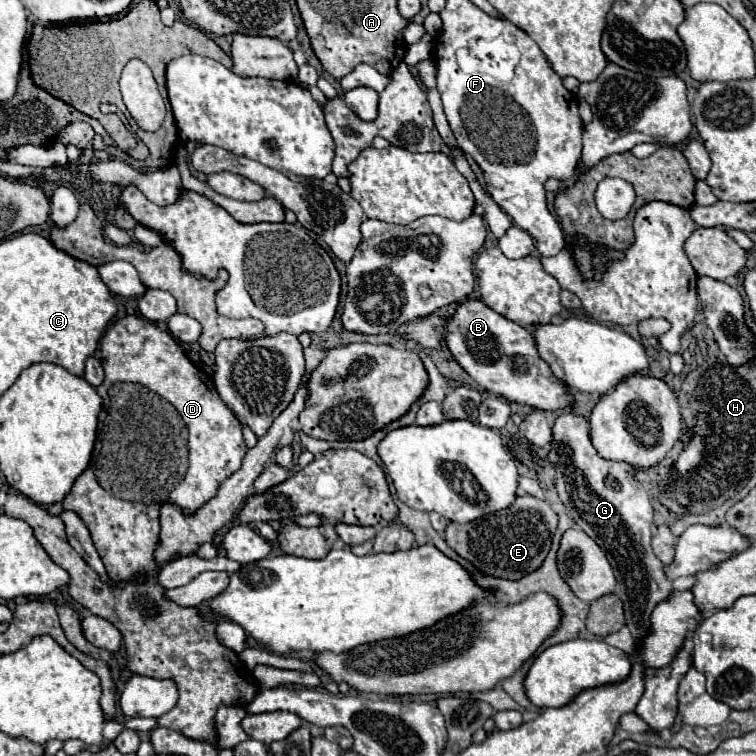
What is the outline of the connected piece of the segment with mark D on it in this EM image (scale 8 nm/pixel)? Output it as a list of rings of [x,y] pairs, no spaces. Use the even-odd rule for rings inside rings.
[[[125,315],[105,331],[101,357],[105,381],[97,387],[103,399],[95,445],[99,449],[95,449],[87,469],[75,479],[63,499],[63,507],[79,513],[91,531],[107,575],[113,581],[121,581],[137,573],[157,573],[153,549],[159,541],[159,505],[175,503],[185,513],[199,509],[215,497],[221,481],[241,467],[247,445],[239,419],[225,407],[213,381],[187,357],[181,343],[169,331],[159,329],[143,317]]]

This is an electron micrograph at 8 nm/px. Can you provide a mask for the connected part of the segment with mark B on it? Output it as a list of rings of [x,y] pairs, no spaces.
[[[481,299],[459,301],[455,313],[449,317],[449,327],[445,329],[445,343],[453,359],[483,389],[497,393],[509,401],[549,411],[563,409],[571,403],[567,387],[551,375],[549,365],[539,357],[531,331],[495,313]]]

